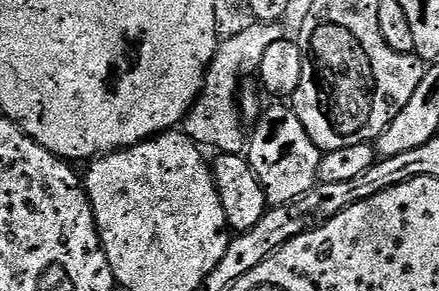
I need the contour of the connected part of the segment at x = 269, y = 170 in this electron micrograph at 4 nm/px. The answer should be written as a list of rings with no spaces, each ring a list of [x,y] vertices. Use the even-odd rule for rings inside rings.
[[[282,103],[275,104],[264,111],[261,119],[254,125],[255,133],[250,133],[249,143],[245,148],[247,161],[253,166],[261,186],[265,190],[265,198],[268,205],[292,204],[294,200],[300,200],[305,194],[309,194],[319,183],[319,167],[323,161],[324,153],[315,145],[313,138],[309,138],[309,130],[301,126],[301,118],[297,118],[294,107],[282,108]]]

